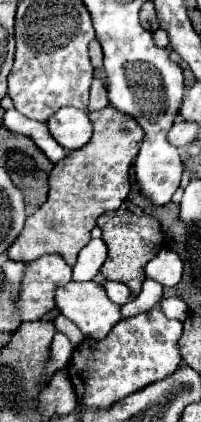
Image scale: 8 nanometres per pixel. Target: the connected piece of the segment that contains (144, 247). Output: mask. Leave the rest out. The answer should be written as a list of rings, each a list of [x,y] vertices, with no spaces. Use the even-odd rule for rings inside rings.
[[[129,199],[123,201],[121,209],[117,211],[107,211],[97,219],[97,227],[103,231],[101,239],[105,241],[109,255],[107,261],[101,267],[101,275],[105,279],[113,279],[113,281],[121,281],[129,287],[131,295],[137,297],[141,291],[141,285],[145,281],[145,265],[151,257],[155,257],[155,253],[159,253],[159,249],[163,247],[163,233],[161,233],[161,225],[155,217],[145,215],[137,205],[133,205]]]

